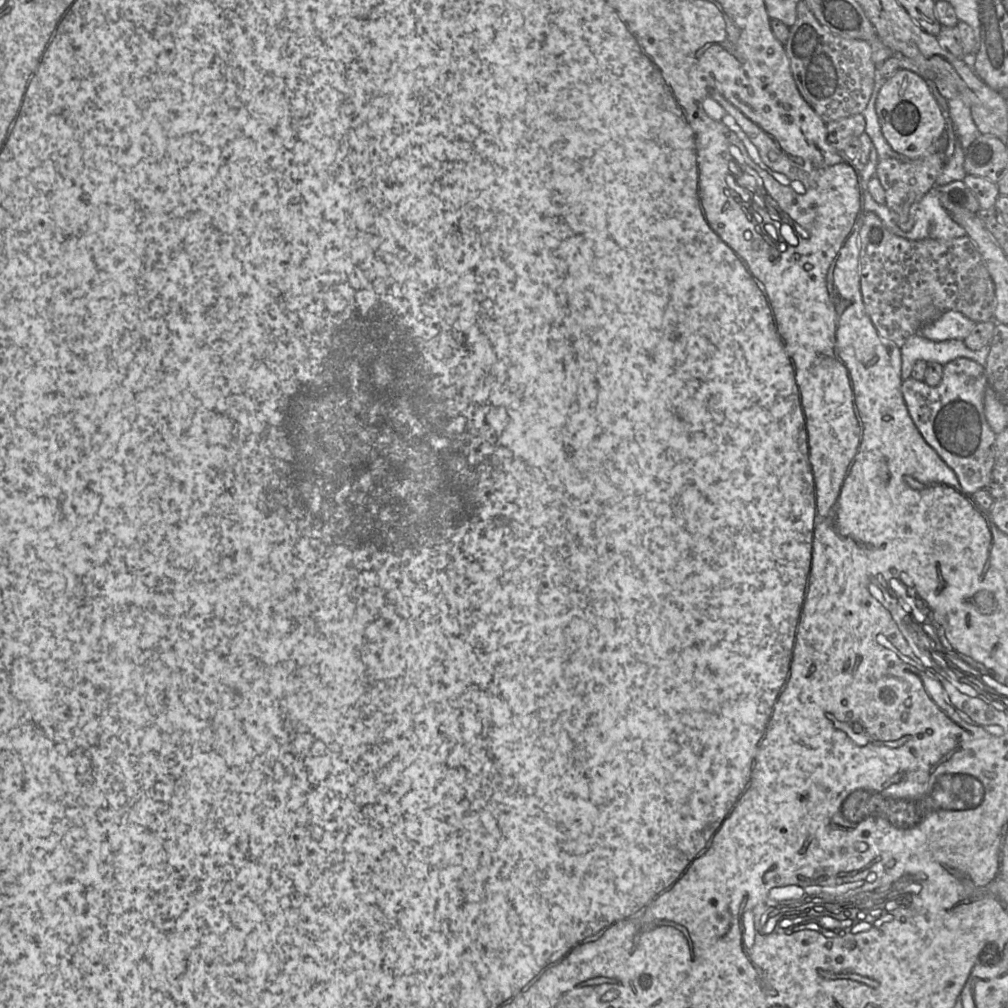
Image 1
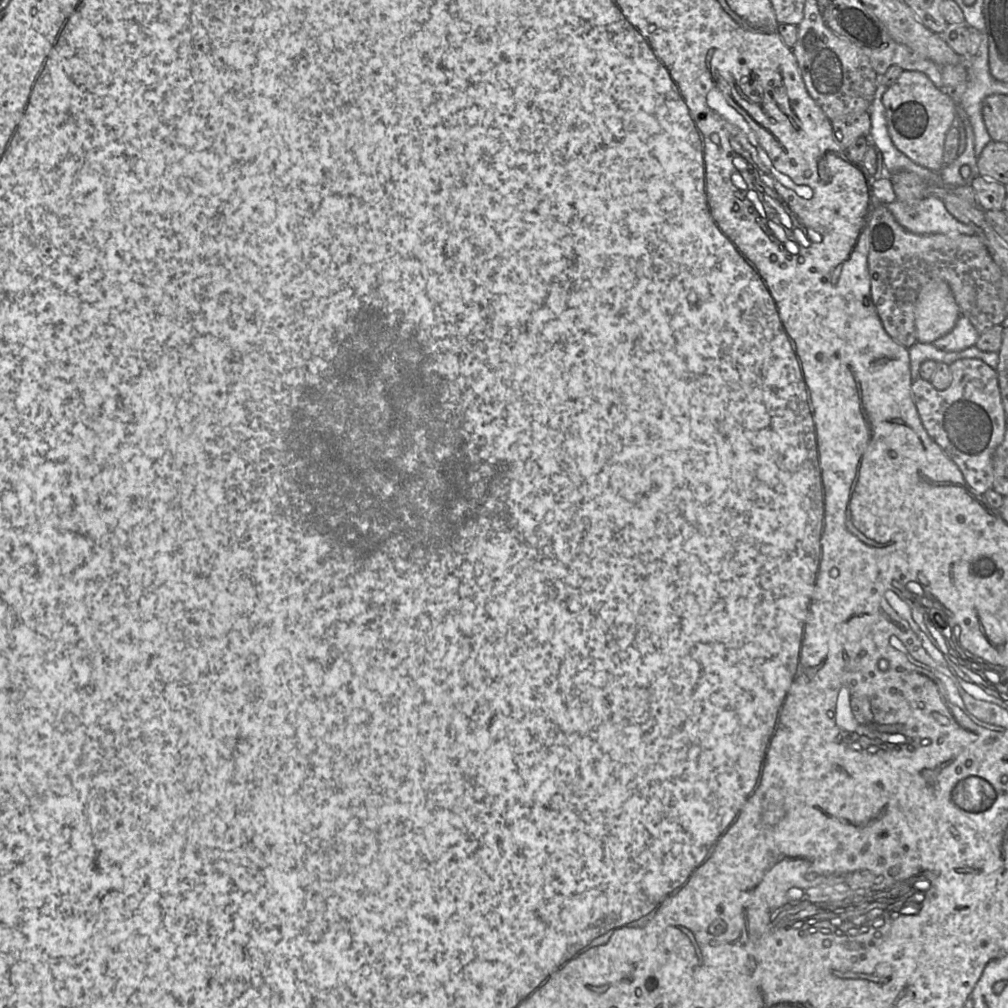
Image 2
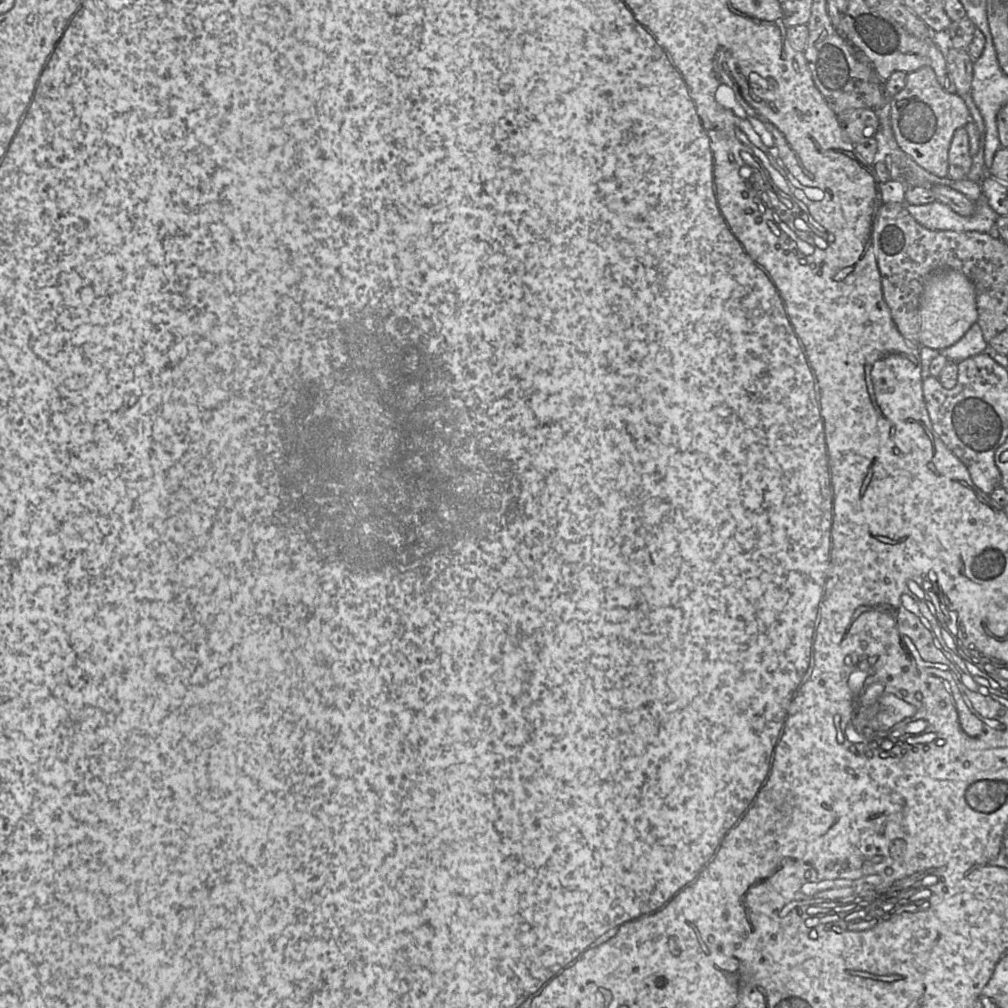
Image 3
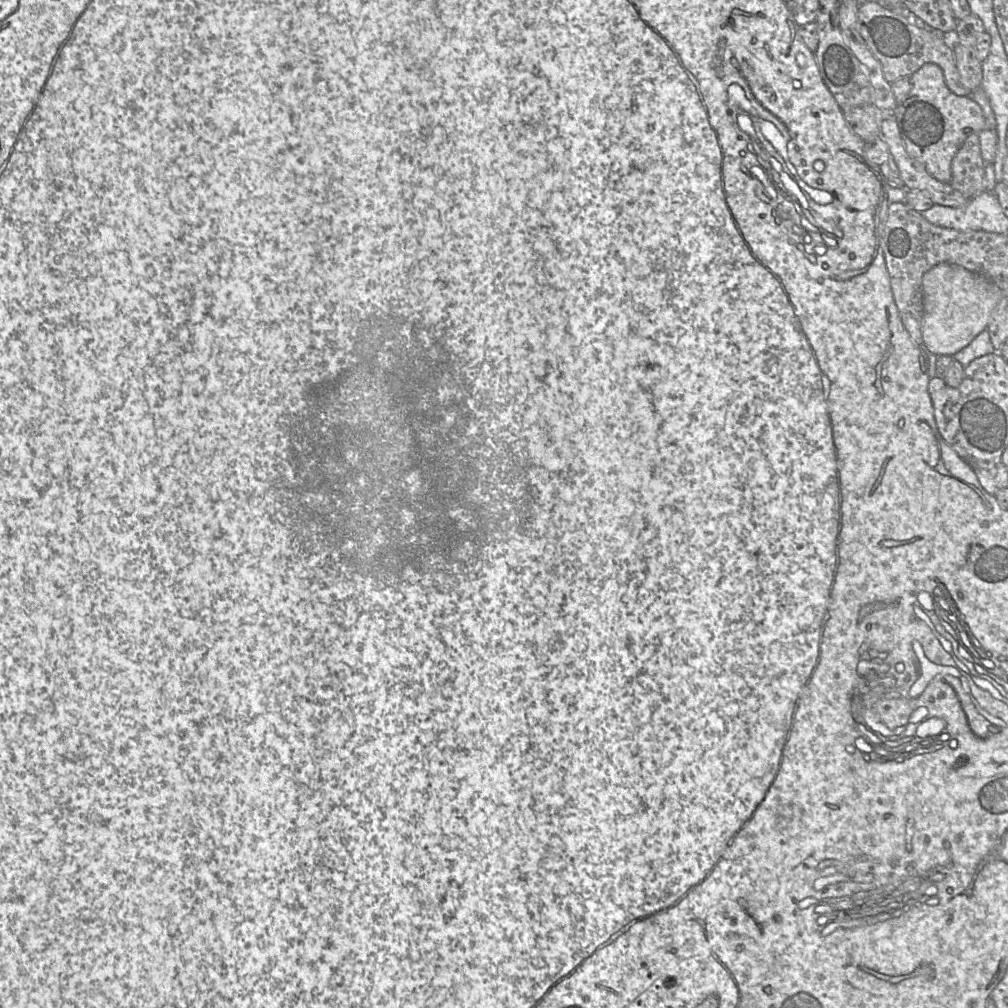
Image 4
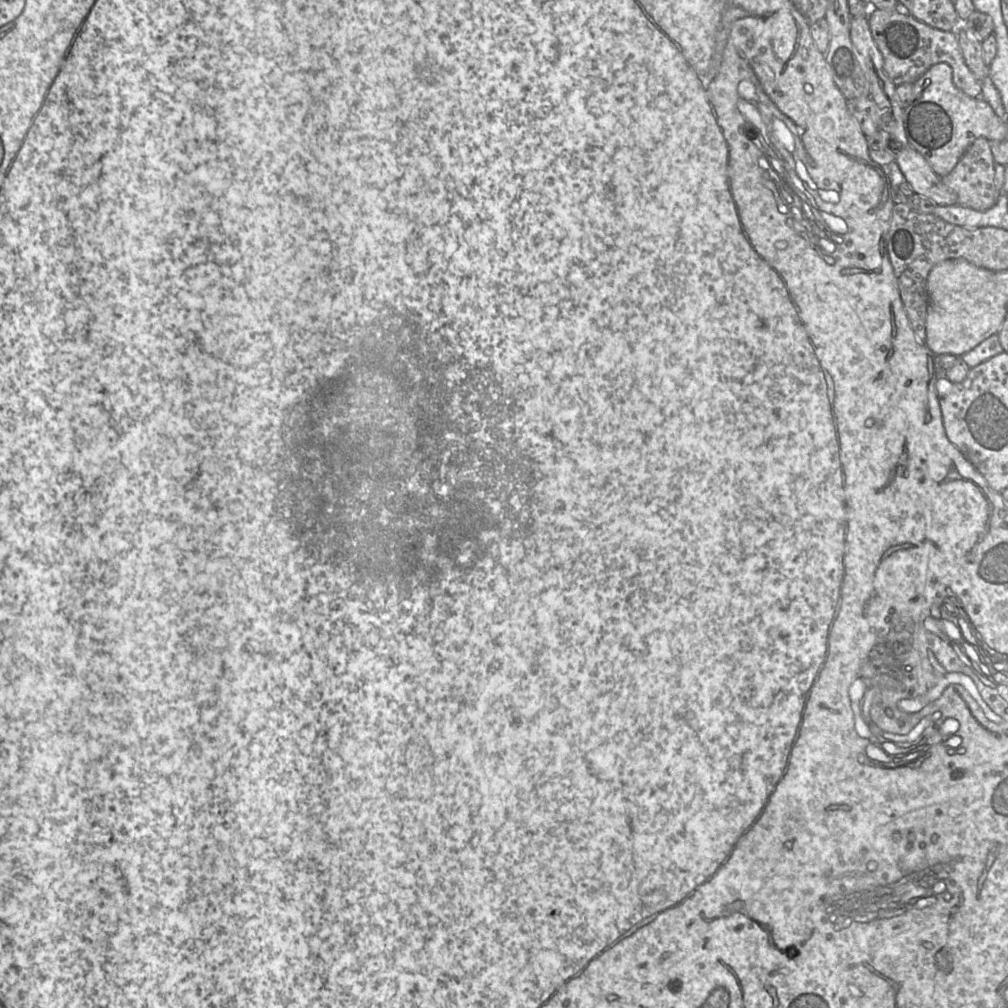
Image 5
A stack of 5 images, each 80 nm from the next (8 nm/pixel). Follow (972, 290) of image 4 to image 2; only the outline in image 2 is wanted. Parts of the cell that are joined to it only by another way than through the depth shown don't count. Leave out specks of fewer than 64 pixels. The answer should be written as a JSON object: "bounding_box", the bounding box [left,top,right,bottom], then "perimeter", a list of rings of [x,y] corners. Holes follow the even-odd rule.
{"bounding_box":[915,280,960,344],"perimeter":[[[941,280],[928,282],[915,304],[917,342],[933,344],[953,329],[960,315],[949,285]]]}

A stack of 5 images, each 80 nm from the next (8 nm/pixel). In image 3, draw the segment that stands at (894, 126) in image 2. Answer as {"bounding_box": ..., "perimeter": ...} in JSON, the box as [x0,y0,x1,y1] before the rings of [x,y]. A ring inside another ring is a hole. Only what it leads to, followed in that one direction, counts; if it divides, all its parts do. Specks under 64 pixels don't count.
{"bounding_box":[890,66,971,178],"perimeter":[[[923,66],[907,73],[905,87],[890,99],[890,121],[895,140],[900,149],[926,171],[944,178],[948,176],[948,152],[955,132],[965,128],[971,120],[971,113],[963,97],[951,94],[939,84],[934,70]]]}

